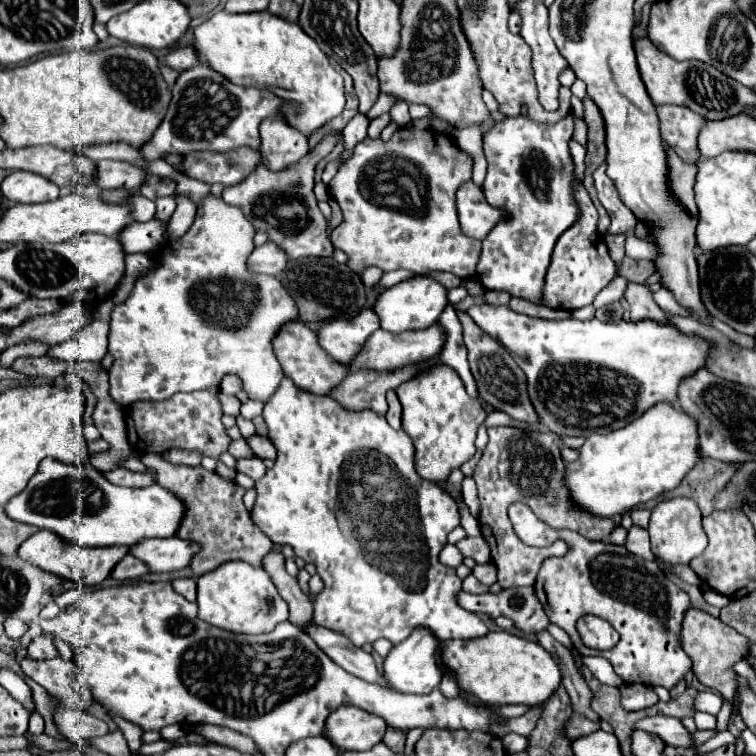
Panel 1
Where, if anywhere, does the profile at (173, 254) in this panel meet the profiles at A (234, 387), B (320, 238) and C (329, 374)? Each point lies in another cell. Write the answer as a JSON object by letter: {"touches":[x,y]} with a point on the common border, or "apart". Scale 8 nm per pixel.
{"A":{"touches":[237,375]},"B":{"touches":[241,211]},"C":{"touches":[272,346]}}

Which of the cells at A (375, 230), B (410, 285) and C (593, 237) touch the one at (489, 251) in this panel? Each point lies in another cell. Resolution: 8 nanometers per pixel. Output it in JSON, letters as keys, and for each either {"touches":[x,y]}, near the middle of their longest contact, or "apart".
{"A":{"touches":[478,258]},"B":"apart","C":{"touches":[558,237]}}

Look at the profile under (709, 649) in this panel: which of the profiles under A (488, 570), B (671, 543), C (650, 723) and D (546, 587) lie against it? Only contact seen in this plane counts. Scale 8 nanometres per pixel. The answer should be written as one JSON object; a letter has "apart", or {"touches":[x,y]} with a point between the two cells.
{"A":"apart","B":"apart","C":"apart","D":{"touches":[681,640]}}

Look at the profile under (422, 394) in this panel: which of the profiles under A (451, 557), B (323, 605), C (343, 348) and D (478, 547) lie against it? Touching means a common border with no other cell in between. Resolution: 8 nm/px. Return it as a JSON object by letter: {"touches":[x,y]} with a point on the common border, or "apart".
{"A":"apart","B":{"touches":[414,459]},"C":"apart","D":"apart"}

